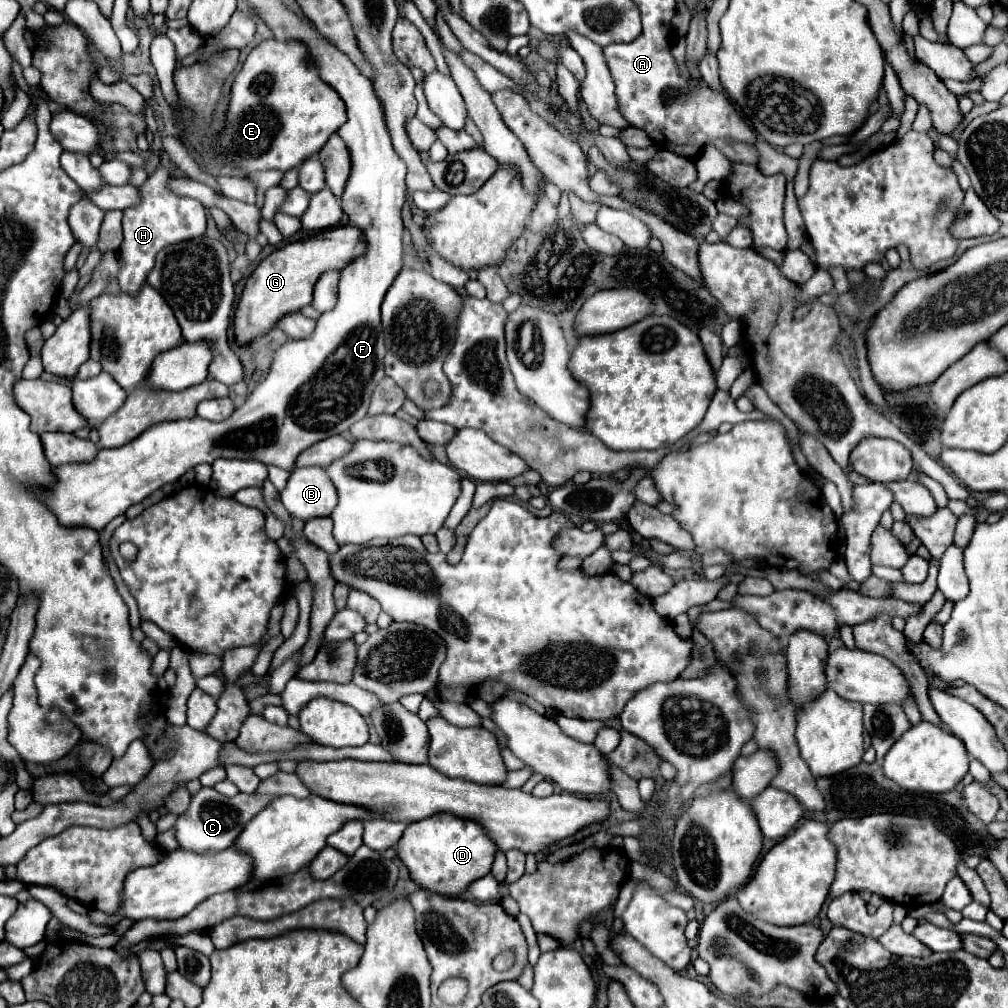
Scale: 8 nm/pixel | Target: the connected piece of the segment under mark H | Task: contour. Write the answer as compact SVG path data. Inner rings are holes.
M159 166L145 184L139 186L141 192L141 204L137 208L127 208L123 212L123 244L119 246L119 258L121 258L121 270L119 270L119 286L125 294L135 296L139 294L141 286L147 282L147 274L153 270L155 256L161 252L161 248L167 248L169 244L177 244L183 240L191 240L195 236L205 234L207 216L205 208L199 200L177 196L169 188L169 172L167 168Z

